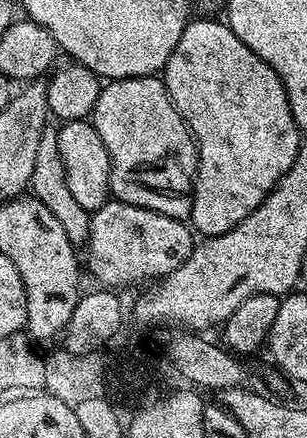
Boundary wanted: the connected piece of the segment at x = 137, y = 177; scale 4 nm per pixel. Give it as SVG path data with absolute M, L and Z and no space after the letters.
M159 75L139 76L138 78L126 78L125 80L109 80L103 85L98 94L98 102L94 106L90 117L92 124L98 130L102 142L106 142L106 150L110 154L110 192L115 199L142 206L146 210L154 210L158 214L166 214L175 220L187 221L192 214L192 189L196 183L196 142L192 139L192 132L182 114L174 106L170 94L166 90L163 79Z

